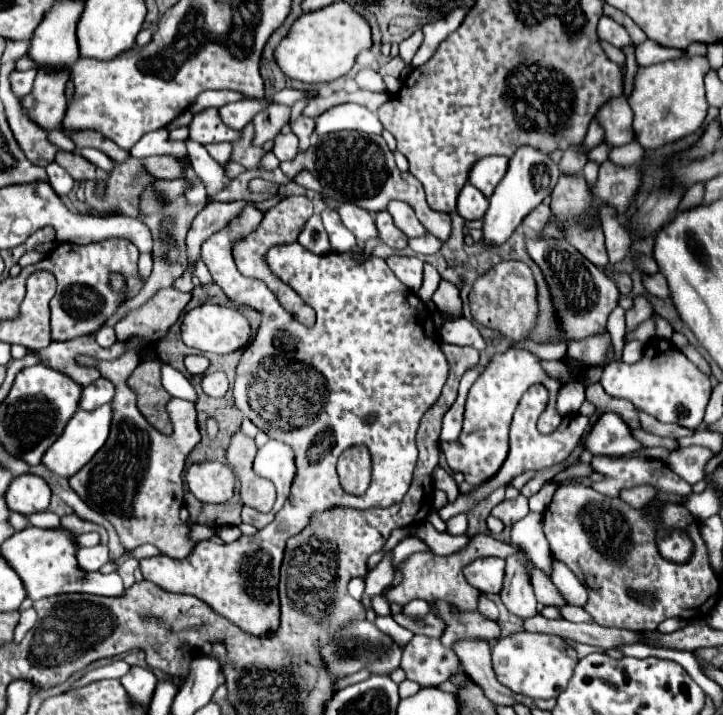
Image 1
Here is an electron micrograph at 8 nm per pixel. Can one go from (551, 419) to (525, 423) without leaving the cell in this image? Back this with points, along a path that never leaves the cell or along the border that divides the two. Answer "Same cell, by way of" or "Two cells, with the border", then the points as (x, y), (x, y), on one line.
Two cells, with the border (549, 392), (549, 403), (536, 422), (538, 431), (544, 435), (553, 433), (561, 425), (563, 417)

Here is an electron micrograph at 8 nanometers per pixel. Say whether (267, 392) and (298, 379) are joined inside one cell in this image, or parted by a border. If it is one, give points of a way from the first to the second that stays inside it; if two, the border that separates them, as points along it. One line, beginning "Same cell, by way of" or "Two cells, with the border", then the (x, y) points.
Same cell, by way of (271, 386)

